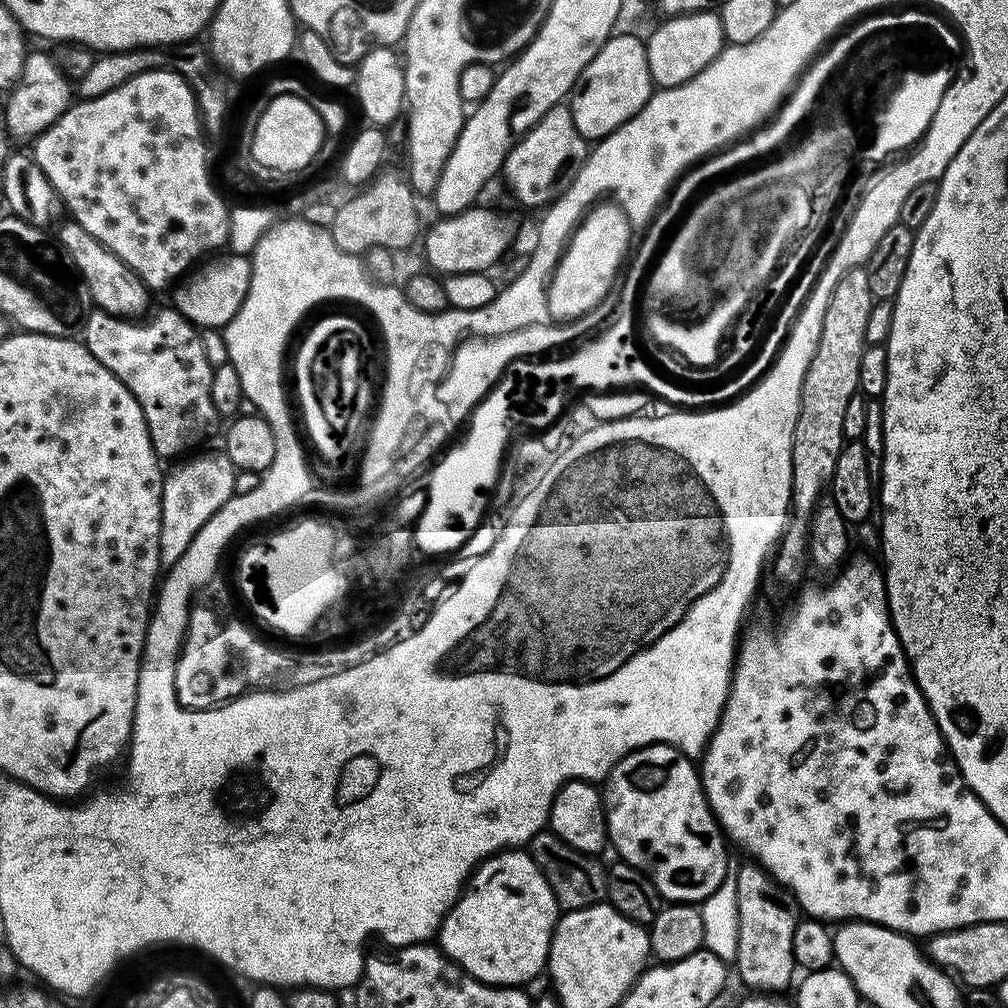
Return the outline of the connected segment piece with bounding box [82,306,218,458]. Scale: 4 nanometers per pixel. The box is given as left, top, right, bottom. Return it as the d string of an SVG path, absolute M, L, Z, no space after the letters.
M168 306L164 308L156 317L153 318L149 324L131 324L131 319L121 318L118 316L111 316L109 312L102 312L99 310L92 310L92 313L87 313L86 319L82 324L82 343L88 347L90 354L94 354L94 358L98 358L98 362L102 362L102 366L106 366L106 370L110 370L110 374L114 374L124 383L126 390L130 390L130 394L134 394L134 398L142 406L142 414L146 418L146 426L148 427L148 433L152 439L152 445L156 451L157 456L161 458L167 458L167 456L180 456L183 452L188 452L191 448L196 448L204 439L208 436L208 431L212 428L212 423L218 420L218 415L215 410L214 402L211 398L211 380L213 373L213 366L210 362L206 362L206 350L202 346L200 341L200 332L196 325L182 315L182 313L176 311L175 307Z

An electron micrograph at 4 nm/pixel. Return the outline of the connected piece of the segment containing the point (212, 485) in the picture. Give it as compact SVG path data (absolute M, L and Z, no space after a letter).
M200 456L167 473L164 501L160 503L160 562L171 566L179 561L201 526L237 491L234 469L227 459L207 460Z

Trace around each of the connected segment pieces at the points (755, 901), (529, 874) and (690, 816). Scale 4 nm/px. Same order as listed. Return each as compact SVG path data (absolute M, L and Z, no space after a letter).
M751 863L742 865L734 872L738 898L738 950L734 968L740 971L741 978L752 990L759 990L764 994L780 994L788 983L793 983L792 968L797 967L792 951L798 916L786 905L776 901L781 892L776 881L759 863Z
M505 850L489 856L473 871L456 903L440 922L438 947L450 960L455 960L473 980L493 986L524 986L527 980L545 971L552 931L558 919L558 901L546 882L542 870L524 850Z
M649 744L621 758L608 773L602 788L611 847L616 847L620 855L617 857L623 863L645 872L661 897L668 902L702 902L714 894L714 890L718 890L720 883L729 875L728 856L724 853L726 836L718 823L717 813L708 805L701 773L692 763L679 747Z

